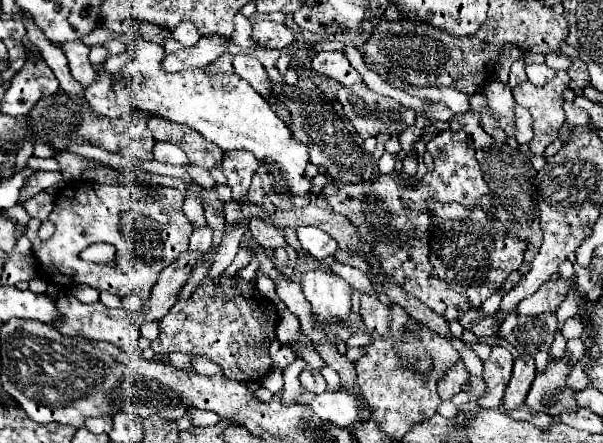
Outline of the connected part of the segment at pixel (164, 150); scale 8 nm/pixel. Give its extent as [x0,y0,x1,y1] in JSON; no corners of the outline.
[153,141,189,166]

